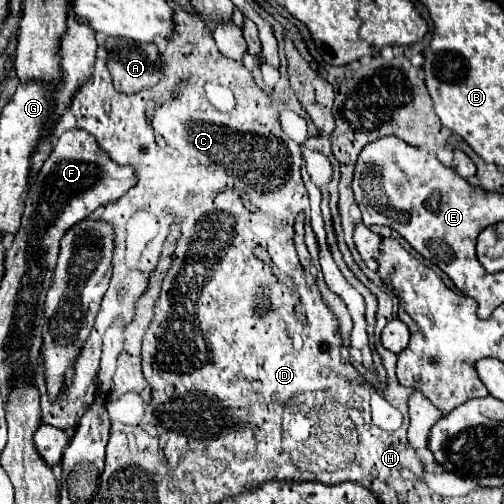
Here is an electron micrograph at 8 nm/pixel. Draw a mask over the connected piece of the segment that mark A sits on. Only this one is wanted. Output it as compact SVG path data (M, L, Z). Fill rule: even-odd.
M107 37L107 67L113 85L121 93L137 93L159 83L161 57L153 43L137 43L125 37Z

